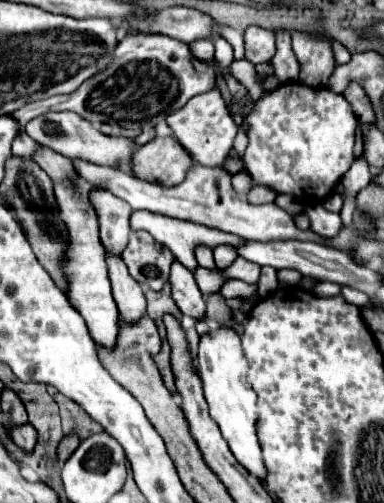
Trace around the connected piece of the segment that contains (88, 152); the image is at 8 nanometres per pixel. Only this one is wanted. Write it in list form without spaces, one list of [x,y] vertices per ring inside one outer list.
[[[62,111],[62,113],[46,113],[46,115],[40,115],[36,119],[32,119],[28,125],[26,125],[26,133],[40,141],[44,147],[50,147],[54,149],[56,153],[62,153],[70,159],[74,157],[82,157],[90,163],[98,163],[98,165],[110,165],[110,167],[118,167],[122,171],[128,171],[132,173],[132,161],[134,161],[134,151],[138,149],[136,141],[130,139],[130,137],[110,137],[110,135],[104,135],[100,133],[98,129],[92,127],[90,121],[82,119],[80,115],[76,113],[70,113],[70,111]]]

